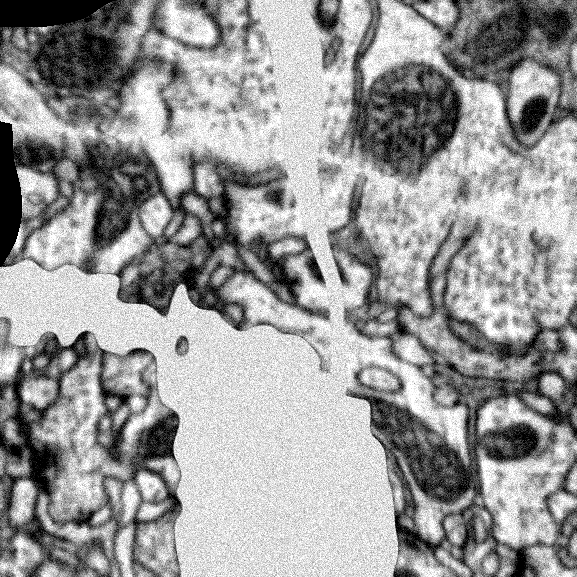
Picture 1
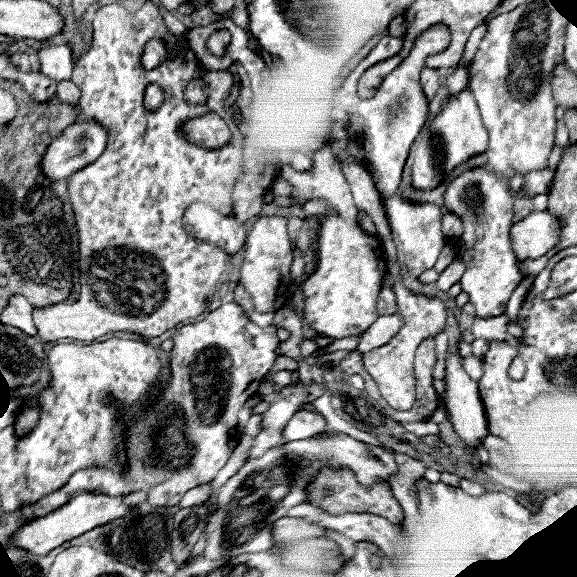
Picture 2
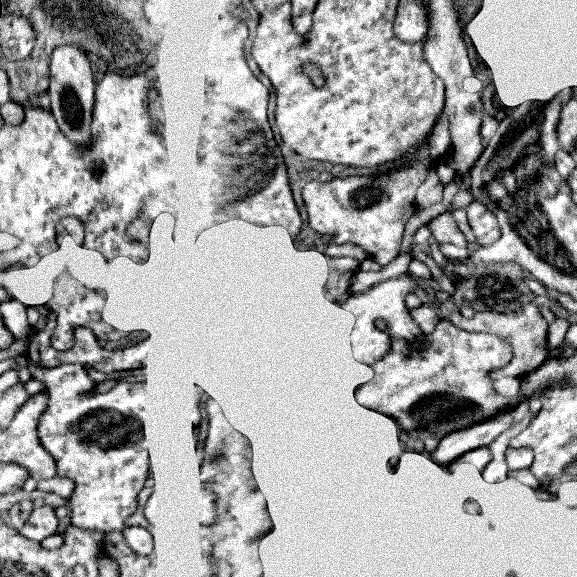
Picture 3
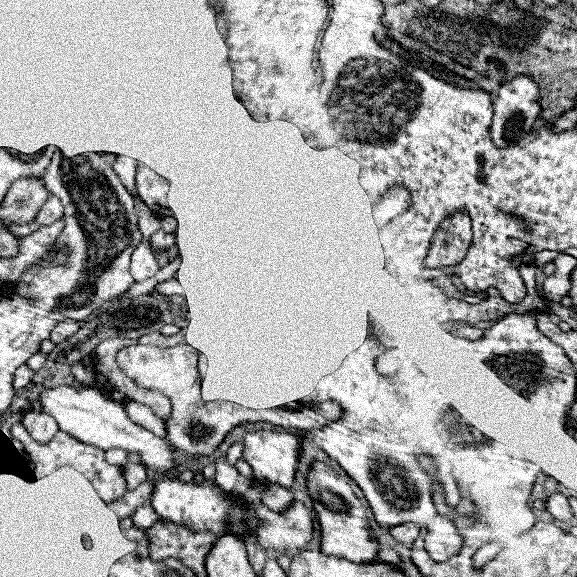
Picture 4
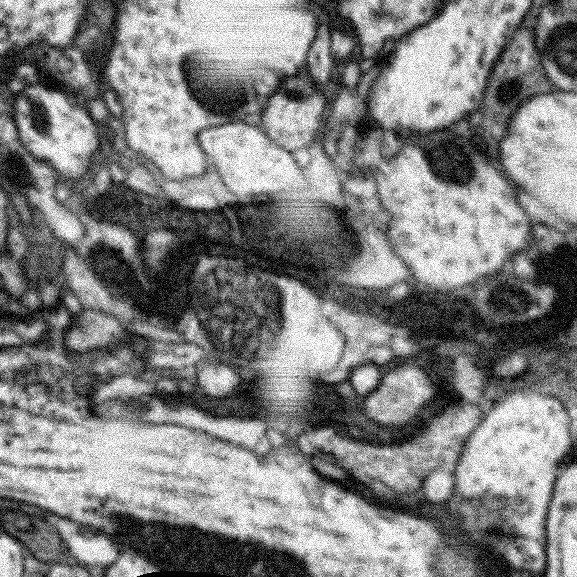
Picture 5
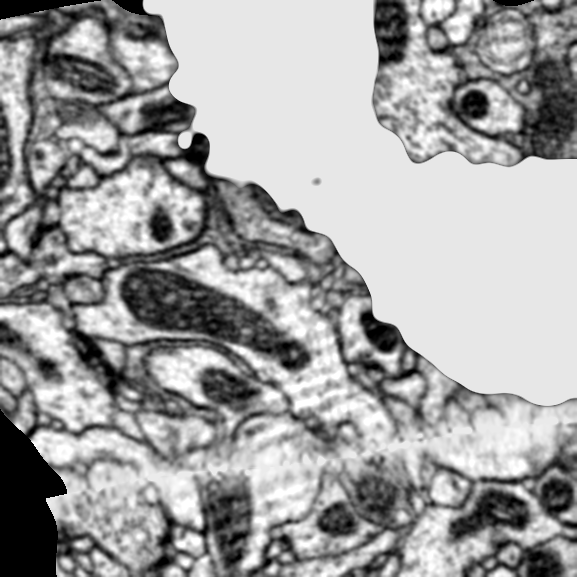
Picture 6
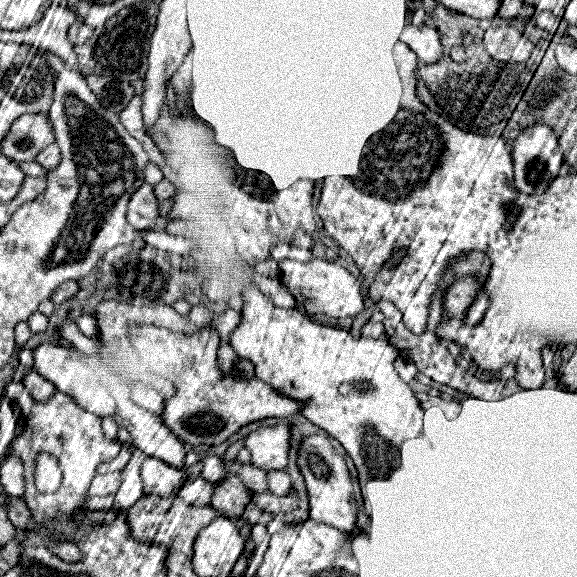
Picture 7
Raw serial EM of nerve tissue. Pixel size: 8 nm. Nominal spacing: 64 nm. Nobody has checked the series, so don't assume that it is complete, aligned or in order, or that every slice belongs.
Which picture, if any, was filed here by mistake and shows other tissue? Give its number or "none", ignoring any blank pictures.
5

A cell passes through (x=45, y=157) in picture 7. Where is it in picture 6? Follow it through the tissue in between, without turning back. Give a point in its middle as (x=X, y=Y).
(x=510, y=554)

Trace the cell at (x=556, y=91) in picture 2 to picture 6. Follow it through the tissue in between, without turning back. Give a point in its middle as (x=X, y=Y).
(x=11, y=377)

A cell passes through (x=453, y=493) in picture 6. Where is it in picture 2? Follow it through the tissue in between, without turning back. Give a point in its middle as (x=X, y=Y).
(x=307, y=423)

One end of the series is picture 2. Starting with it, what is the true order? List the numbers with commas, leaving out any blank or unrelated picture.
2, 4, 7, 3, 1, 6

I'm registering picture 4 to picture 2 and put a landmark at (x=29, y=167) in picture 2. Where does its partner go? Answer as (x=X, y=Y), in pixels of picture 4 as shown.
(x=528, y=73)

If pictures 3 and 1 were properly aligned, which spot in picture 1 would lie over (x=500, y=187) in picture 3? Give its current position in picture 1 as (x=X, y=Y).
(x=135, y=184)

